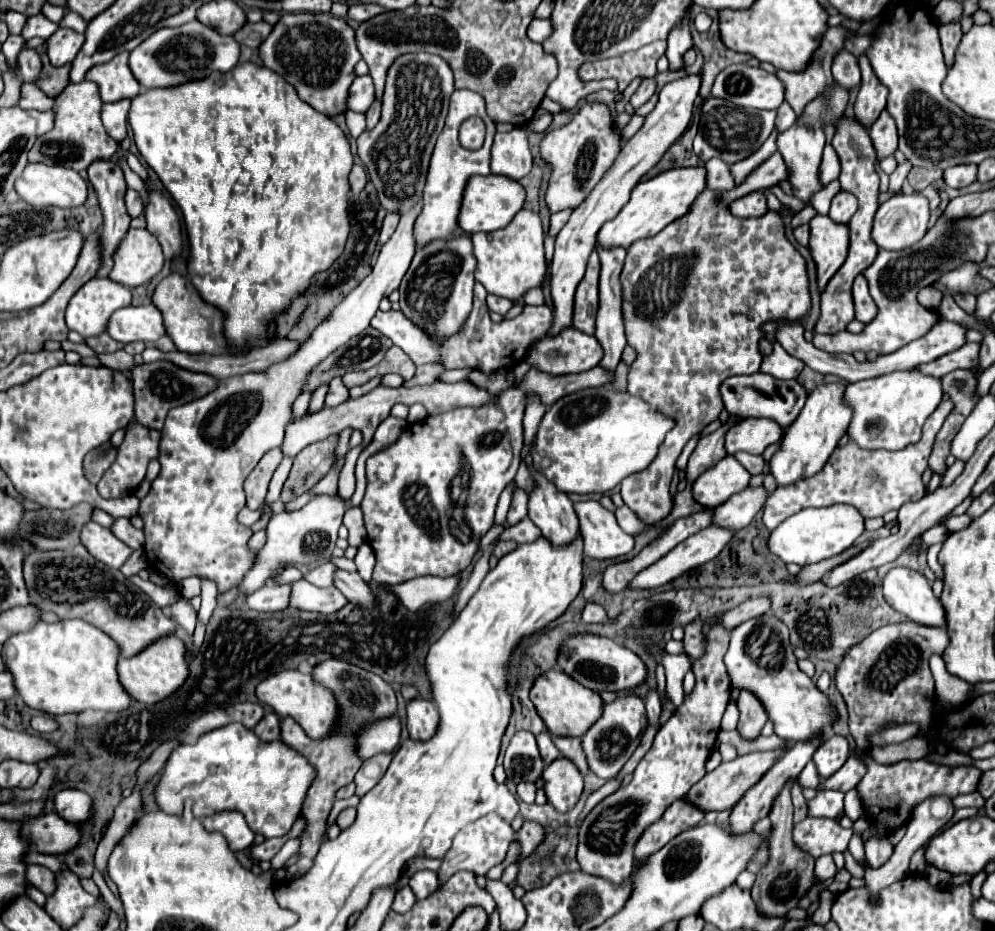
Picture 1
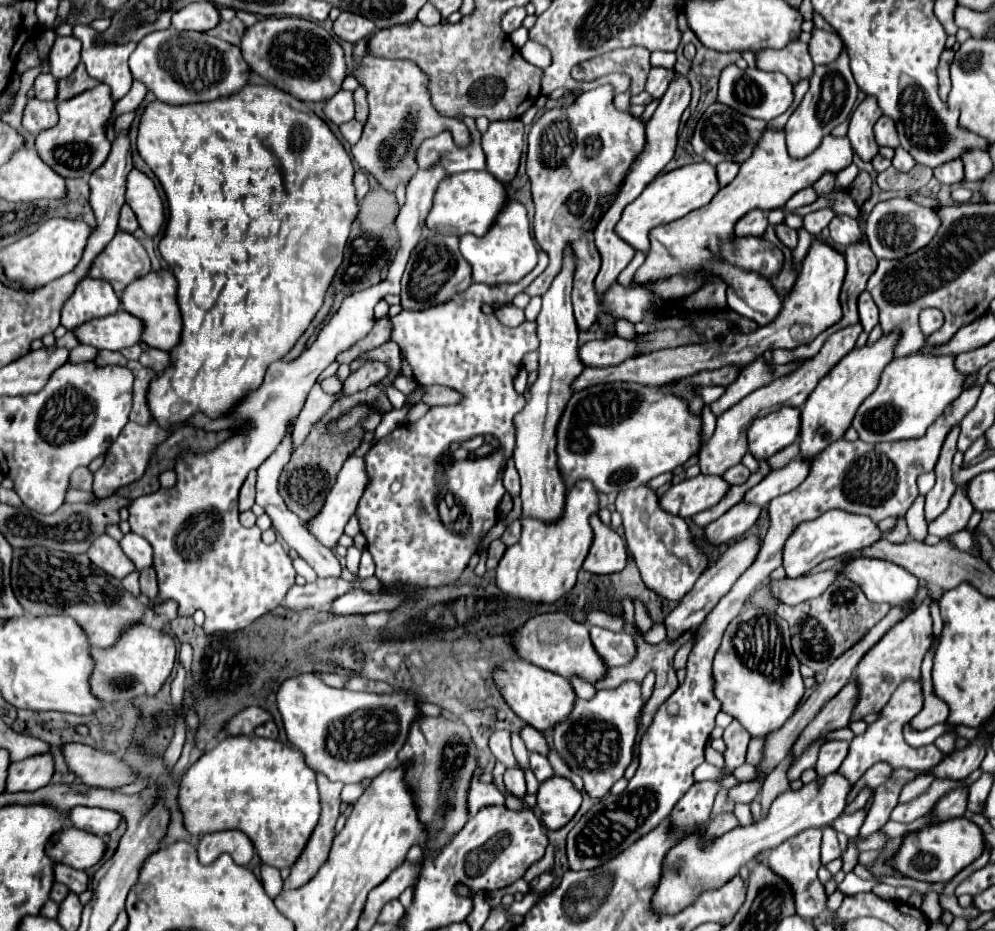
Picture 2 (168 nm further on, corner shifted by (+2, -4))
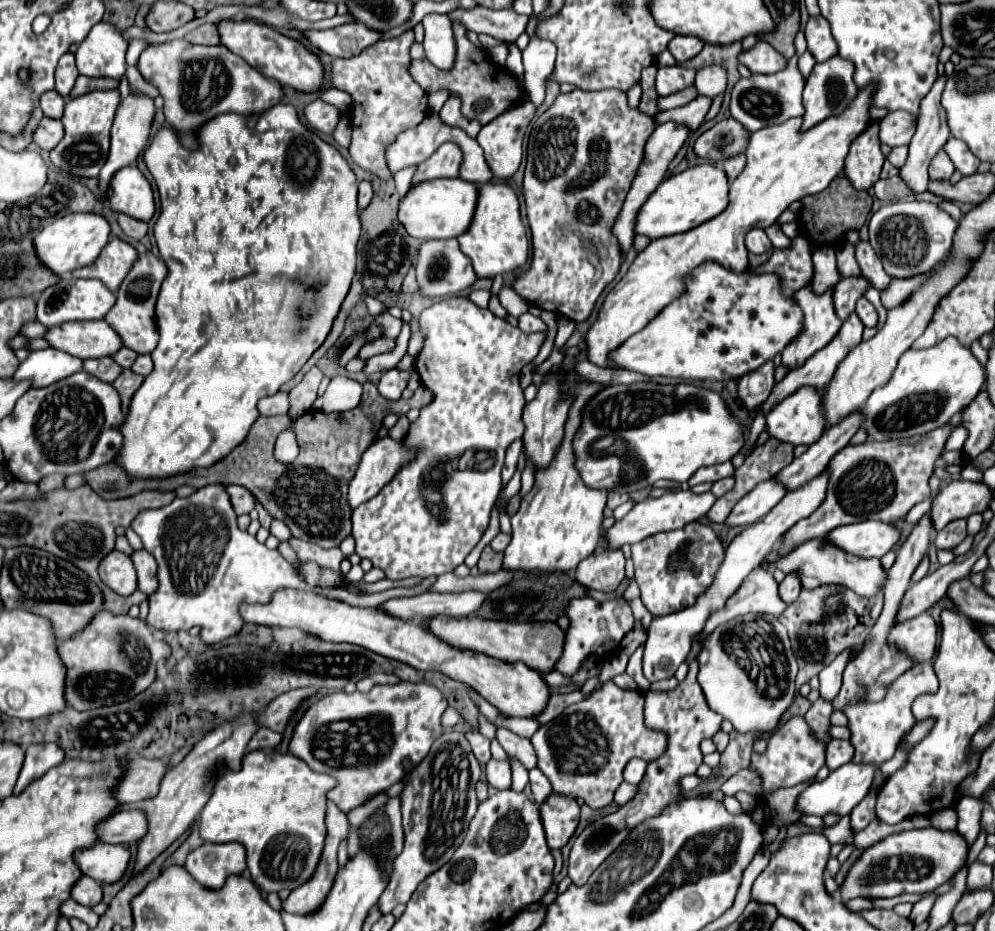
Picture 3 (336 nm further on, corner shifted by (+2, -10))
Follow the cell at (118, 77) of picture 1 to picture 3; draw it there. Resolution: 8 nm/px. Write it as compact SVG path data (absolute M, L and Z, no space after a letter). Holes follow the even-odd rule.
M100 22L76 50L78 72L88 78L122 80L126 72L128 40L112 24Z

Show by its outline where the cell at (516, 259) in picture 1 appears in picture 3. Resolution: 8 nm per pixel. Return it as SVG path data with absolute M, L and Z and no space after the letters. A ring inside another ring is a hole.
M492 182L482 184L478 206L476 206L476 218L472 220L472 226L468 228L468 232L464 236L458 236L458 242L460 242L460 250L472 260L472 266L478 278L496 278L498 274L510 274L520 270L528 260L528 238L520 218L520 202L514 190L506 184L492 184Z

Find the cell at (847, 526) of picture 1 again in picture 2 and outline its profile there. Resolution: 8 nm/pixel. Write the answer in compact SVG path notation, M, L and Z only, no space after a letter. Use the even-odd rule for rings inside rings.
M830 510L818 520L810 520L806 524L800 524L788 538L788 544L784 546L784 570L788 578L800 578L808 574L814 566L828 558L838 558L850 552L858 552L860 548L868 548L876 544L876 540L882 540L882 530L876 522L868 520L868 516L856 516L848 514L844 510Z

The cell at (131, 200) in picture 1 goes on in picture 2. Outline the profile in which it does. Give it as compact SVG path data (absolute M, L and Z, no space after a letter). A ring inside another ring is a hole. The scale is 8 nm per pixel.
M124 204L122 210L120 210L120 224L118 224L118 228L124 230L124 232L130 232L130 234L138 228L138 220L136 220L136 216L134 216L134 212L132 212L132 208L128 204Z

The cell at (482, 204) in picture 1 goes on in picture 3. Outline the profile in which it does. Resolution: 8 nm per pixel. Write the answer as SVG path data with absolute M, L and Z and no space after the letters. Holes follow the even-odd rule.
M450 178L450 180L432 180L422 182L420 186L414 186L408 190L408 194L400 200L398 218L408 230L410 236L420 240L446 240L446 238L458 238L464 234L474 218L478 204L478 186L472 182L466 182L462 178Z

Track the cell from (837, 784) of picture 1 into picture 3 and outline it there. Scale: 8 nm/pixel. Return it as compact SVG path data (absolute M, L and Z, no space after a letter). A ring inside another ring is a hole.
M916 664L910 670L906 670L900 678L896 678L896 682L892 682L886 698L878 704L854 704L844 708L844 714L848 716L850 724L850 732L852 732L852 746L856 750L852 762L854 764L874 764L874 766L882 766L884 762L888 762L902 736L908 732L908 728L912 728L916 724L916 718L912 714L912 702L916 700L916 696L924 694L924 692L936 692L938 690L938 680L936 674L932 670L932 664Z

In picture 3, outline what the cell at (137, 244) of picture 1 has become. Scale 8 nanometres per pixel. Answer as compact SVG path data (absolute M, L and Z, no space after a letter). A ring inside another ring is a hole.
M112 238L92 266L84 266L80 270L74 270L72 276L102 280L112 292L116 292L136 260L138 260L138 252L132 244Z

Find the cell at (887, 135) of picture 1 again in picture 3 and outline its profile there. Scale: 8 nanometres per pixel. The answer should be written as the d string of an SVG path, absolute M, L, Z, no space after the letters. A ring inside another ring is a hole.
M890 112L886 118L880 120L880 142L892 148L908 146L914 134L916 124L904 112Z

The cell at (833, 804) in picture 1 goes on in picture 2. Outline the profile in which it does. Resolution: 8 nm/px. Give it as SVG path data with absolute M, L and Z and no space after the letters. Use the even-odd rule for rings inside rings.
M834 772L824 778L816 778L810 784L804 784L800 790L786 790L782 792L770 806L770 812L766 818L760 818L752 826L742 826L726 832L718 840L714 840L704 850L700 848L700 840L696 836L684 838L678 846L674 846L664 862L664 874L656 888L656 896L652 900L656 912L680 912L696 896L704 890L716 890L722 884L726 884L742 866L748 866L756 854L762 850L770 850L778 844L782 844L786 838L796 836L798 832L806 828L822 828L834 818L838 818L846 808L846 798L852 790L852 784L840 774Z

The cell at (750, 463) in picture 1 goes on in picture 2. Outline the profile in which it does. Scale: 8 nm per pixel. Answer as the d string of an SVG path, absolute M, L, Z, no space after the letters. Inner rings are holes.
M736 464L736 466L732 466L730 470L726 470L722 478L724 478L730 486L734 486L734 484L744 484L744 482L748 480L748 476L750 476L750 470L748 470L746 466L742 466L742 464Z

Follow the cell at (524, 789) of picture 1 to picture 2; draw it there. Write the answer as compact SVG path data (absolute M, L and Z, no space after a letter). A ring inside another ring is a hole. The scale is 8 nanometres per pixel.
M506 768L504 772L504 784L508 788L508 792L524 798L526 794L526 782L524 782L524 774L518 768Z

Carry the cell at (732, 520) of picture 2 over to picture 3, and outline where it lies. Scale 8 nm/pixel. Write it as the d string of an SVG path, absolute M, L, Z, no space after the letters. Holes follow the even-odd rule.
M774 478L756 486L750 494L746 494L726 518L726 526L748 526L762 520L786 494L786 488L776 484Z

